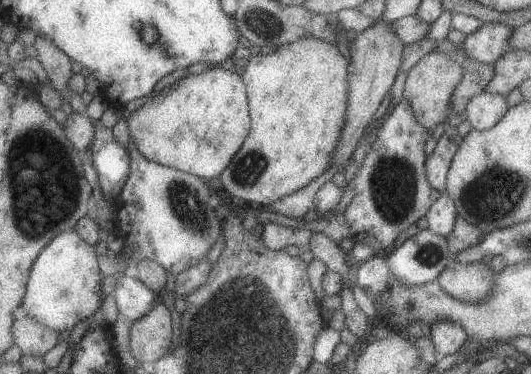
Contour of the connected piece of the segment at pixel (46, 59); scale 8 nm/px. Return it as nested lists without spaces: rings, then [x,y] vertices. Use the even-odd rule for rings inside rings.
[[[38,34],[34,48],[35,54],[47,70],[53,87],[69,100],[75,111],[86,114],[89,106],[86,106],[84,98],[69,88],[69,81],[75,76],[74,60],[44,35]]]

